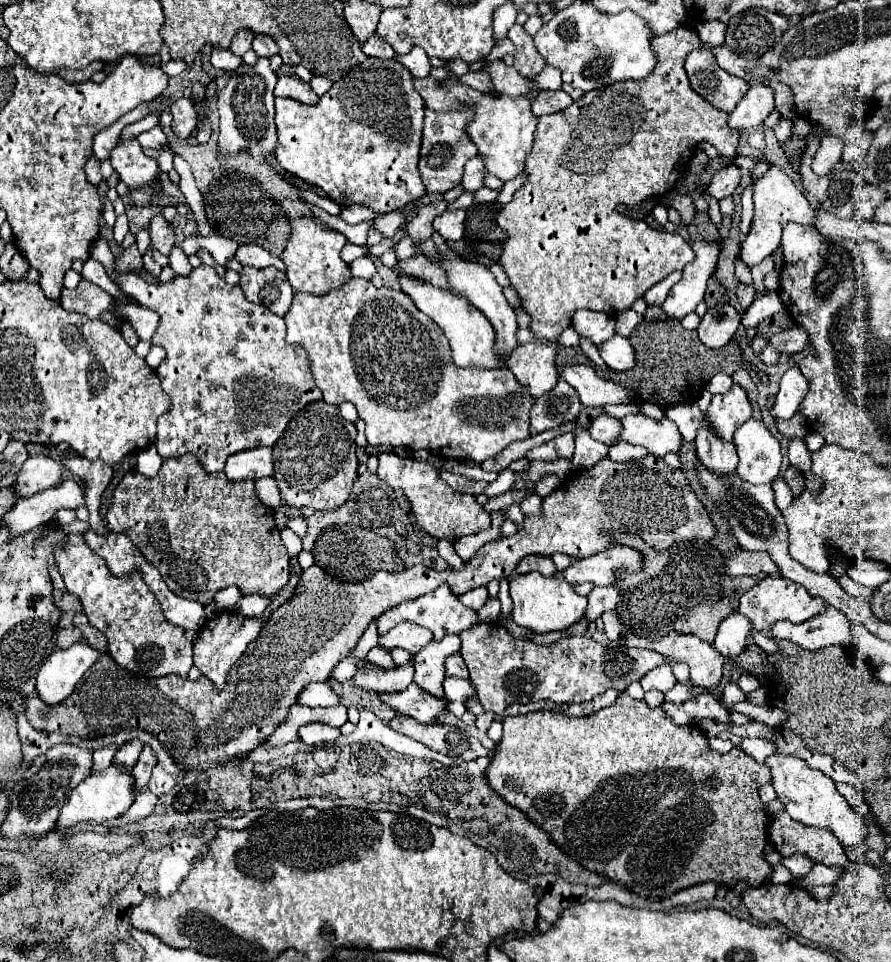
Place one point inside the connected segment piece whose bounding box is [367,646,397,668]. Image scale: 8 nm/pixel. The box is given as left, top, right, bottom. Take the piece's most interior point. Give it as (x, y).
(377, 656)

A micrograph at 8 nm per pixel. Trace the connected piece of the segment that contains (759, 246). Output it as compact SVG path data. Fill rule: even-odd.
M769 166L769 170L763 174L763 178L755 180L753 184L753 200L755 200L755 216L751 224L751 232L743 240L741 248L741 260L747 266L759 264L763 258L771 256L779 246L781 246L781 232L783 232L783 222L797 222L805 226L815 226L815 214L807 202L807 198L795 188L793 180L783 174L779 168Z

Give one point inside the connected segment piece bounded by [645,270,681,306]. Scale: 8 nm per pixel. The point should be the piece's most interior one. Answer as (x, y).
(656, 294)

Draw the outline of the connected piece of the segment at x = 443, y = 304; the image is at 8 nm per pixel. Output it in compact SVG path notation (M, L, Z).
M397 274L397 280L401 284L401 290L413 300L413 304L427 314L449 340L451 356L455 366L479 366L479 368L499 368L499 360L495 358L493 344L495 344L495 332L491 322L475 308L467 298L461 298L453 294L451 290L441 290L431 286L429 282L423 282L419 278L411 278L407 274Z

